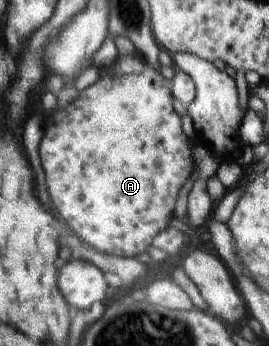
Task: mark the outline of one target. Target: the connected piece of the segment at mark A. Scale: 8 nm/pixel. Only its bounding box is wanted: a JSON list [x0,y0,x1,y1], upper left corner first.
[39,52,193,258]

